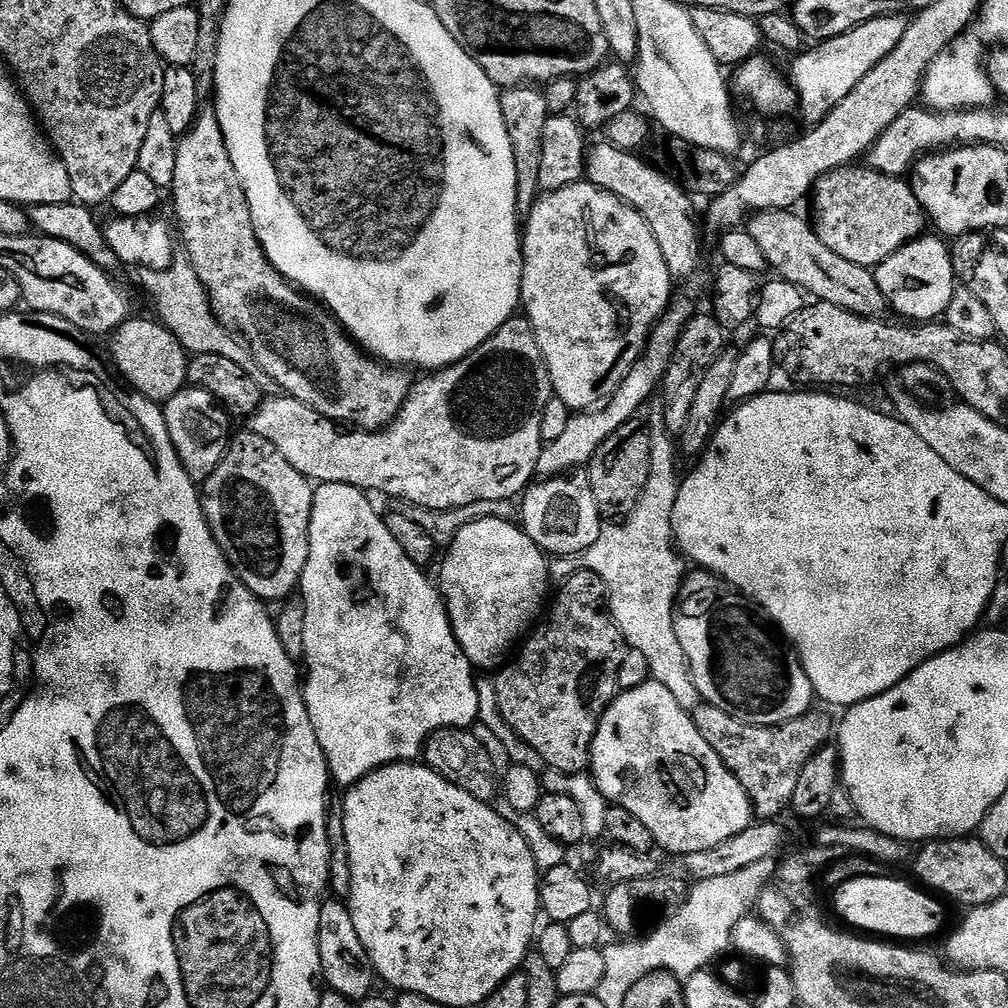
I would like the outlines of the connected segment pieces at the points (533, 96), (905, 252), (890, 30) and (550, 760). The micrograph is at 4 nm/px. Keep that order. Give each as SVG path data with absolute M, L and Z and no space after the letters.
M525 82L514 88L500 92L502 118L506 118L506 134L510 136L510 150L514 150L514 170L516 171L516 214L526 218L538 199L540 183L538 174L542 171L542 130L550 115L544 97L544 88Z
M925 234L919 240L909 240L874 270L878 286L882 294L886 294L891 311L905 316L900 317L905 321L936 322L943 317L946 306L950 306L950 298L956 293L958 281L952 269L952 256L943 242L936 234Z
M907 15L879 16L854 26L854 30L846 34L838 34L838 38L819 41L812 49L801 51L793 59L797 60L792 64L790 79L796 90L798 112L804 115L805 125L815 126L823 122L830 110L834 110L834 106L838 106L838 102L842 102L842 98L846 98L846 94L850 94L850 90L854 90L854 86L858 86L858 82L862 82L862 78L866 78L866 74L870 74L870 70L874 70L874 66L878 66L898 42L902 42L909 21Z
M577 570L567 579L557 590L556 597L555 592L551 597L548 617L546 612L543 619L531 629L527 639L519 645L520 657L513 664L505 663L495 673L494 679L502 717L517 732L518 738L538 750L548 768L578 774L589 771L594 734L600 719L621 691L619 670L626 645L615 618L608 610L608 595L602 578L587 570Z

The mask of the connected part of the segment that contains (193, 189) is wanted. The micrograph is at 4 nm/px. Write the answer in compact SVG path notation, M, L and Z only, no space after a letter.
M204 106L196 115L196 120L189 126L187 132L179 137L176 145L176 161L174 162L174 182L170 189L172 195L172 204L176 207L176 220L178 225L178 236L184 239L183 251L186 253L188 263L198 274L198 278L202 282L202 286L208 291L208 300L212 303L212 312L220 319L220 323L235 330L242 337L248 349L254 354L254 358L258 362L258 366L262 366L262 370L266 370L266 374L270 378L274 378L274 382L278 382L281 393L294 397L298 402L302 402L306 406L310 406L310 410L318 410L318 414L322 414L326 418L337 421L345 426L355 426L360 430L375 430L384 428L392 423L392 419L400 413L402 407L408 401L408 391L411 390L414 380L403 367L393 366L383 363L374 356L369 356L347 332L341 328L335 316L328 311L327 308L321 306L313 297L300 291L296 285L291 284L288 279L277 270L274 265L268 261L266 254L262 250L262 246L256 237L256 231L252 225L250 218L250 208L246 202L246 196L240 185L238 174L234 170L234 162L230 162L230 154L226 150L226 142L222 134L222 126L218 122L218 114L215 107Z

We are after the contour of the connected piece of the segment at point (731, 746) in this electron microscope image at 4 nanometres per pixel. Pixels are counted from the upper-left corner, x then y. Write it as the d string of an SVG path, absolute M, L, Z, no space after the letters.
M700 703L697 708L691 709L690 715L694 726L710 742L712 749L722 758L722 762L742 782L742 786L748 792L752 800L755 815L760 818L776 818L783 808L787 809L794 798L794 792L798 787L798 780L802 778L802 770L806 762L819 748L825 747L828 740L834 736L834 720L831 720L824 712L810 710L798 718L794 718L785 724L750 724L747 720L740 720L737 716L731 716L726 710L722 710L713 704Z

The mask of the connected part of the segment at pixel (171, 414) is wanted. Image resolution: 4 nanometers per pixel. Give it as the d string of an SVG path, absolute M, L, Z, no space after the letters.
M186 386L174 398L163 401L162 411L166 430L170 434L170 442L190 478L197 486L203 485L205 480L218 470L222 458L228 452L230 443L230 431L228 432L228 420L230 413L224 405L210 394L210 390L202 390Z

